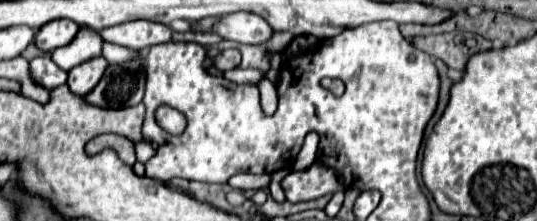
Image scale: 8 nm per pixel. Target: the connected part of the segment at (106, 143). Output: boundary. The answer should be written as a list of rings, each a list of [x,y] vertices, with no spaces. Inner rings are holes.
[[[99,134],[99,136],[95,136],[95,138],[87,144],[85,150],[87,150],[89,154],[97,154],[97,152],[101,152],[103,148],[113,148],[125,164],[133,166],[133,162],[135,162],[135,150],[133,150],[133,144],[131,144],[127,138],[123,138],[123,136],[119,136],[119,134]]]

